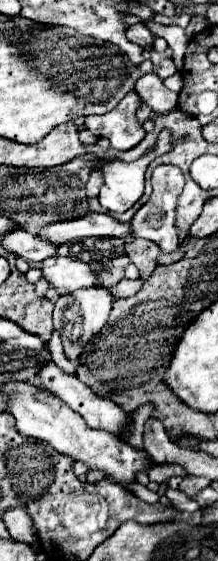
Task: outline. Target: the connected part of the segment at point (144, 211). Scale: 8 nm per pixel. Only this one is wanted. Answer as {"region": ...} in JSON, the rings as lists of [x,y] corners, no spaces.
{"region":[[[162,164],[154,170],[151,181],[153,183],[151,198],[135,212],[135,216],[129,222],[131,236],[153,240],[161,246],[163,252],[171,252],[179,248],[179,234],[175,226],[175,206],[177,206],[179,194],[183,192],[183,172],[175,165]]]}

